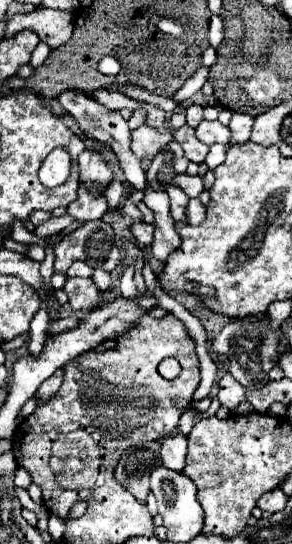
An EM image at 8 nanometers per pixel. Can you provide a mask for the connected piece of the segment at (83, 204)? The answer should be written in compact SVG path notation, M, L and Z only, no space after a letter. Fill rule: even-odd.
M80 184L76 202L72 202L68 206L68 214L74 216L78 222L100 220L106 210L108 210L108 202L106 202L104 194L100 192L100 196L92 196L92 192L88 192L88 188L84 188L84 184Z

